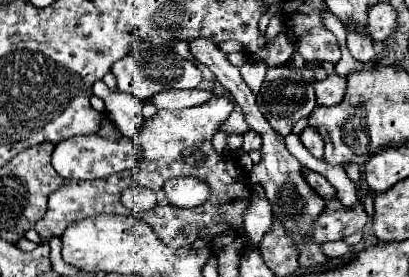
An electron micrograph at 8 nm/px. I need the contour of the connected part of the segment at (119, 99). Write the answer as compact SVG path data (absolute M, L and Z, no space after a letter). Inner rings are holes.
M97 81L93 85L93 95L101 97L105 101L105 109L113 125L129 139L135 141L135 135L139 135L139 127L143 123L143 103L131 95L123 93L113 93L107 89L103 81Z

